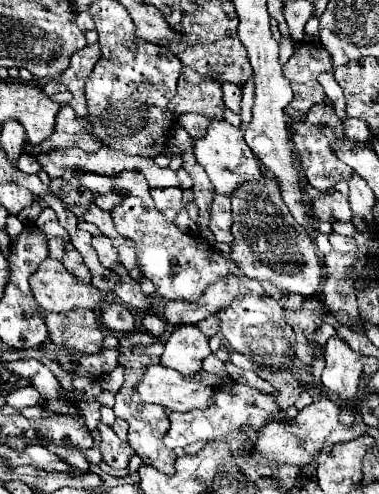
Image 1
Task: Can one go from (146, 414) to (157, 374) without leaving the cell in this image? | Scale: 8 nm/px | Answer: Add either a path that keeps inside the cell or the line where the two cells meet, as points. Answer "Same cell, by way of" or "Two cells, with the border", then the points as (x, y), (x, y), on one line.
Two cells, with the border (145, 367), (146, 371), (136, 384), (135, 389), (139, 393), (140, 400), (143, 400), (145, 403), (160, 405), (164, 409)

